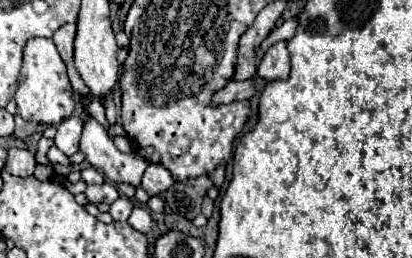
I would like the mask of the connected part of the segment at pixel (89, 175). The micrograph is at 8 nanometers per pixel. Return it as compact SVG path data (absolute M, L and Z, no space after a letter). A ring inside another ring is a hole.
M91 166L83 168L83 170L81 170L81 174L83 174L83 180L85 180L87 184L103 184L103 182L105 182L103 174L101 174L101 172L97 172L97 170L95 170L95 168L91 168Z

